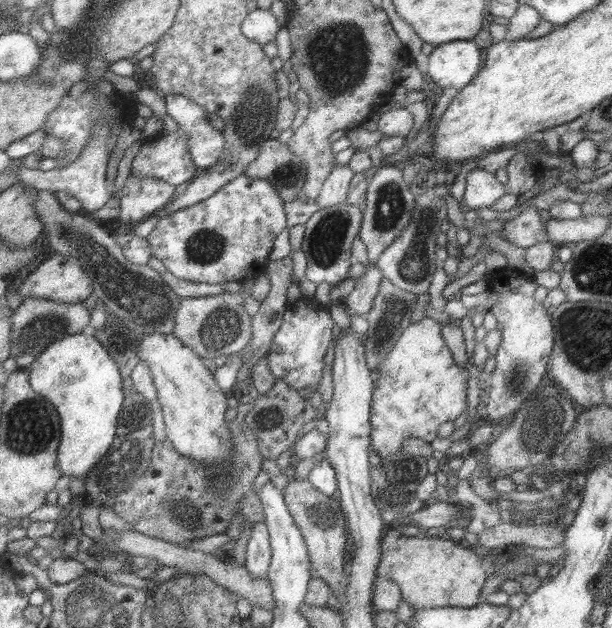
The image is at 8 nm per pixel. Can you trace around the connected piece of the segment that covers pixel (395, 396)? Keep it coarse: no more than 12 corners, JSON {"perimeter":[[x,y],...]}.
{"perimeter":[[438,323],[408,324],[377,368],[370,446],[430,442],[466,409],[471,371]]}

